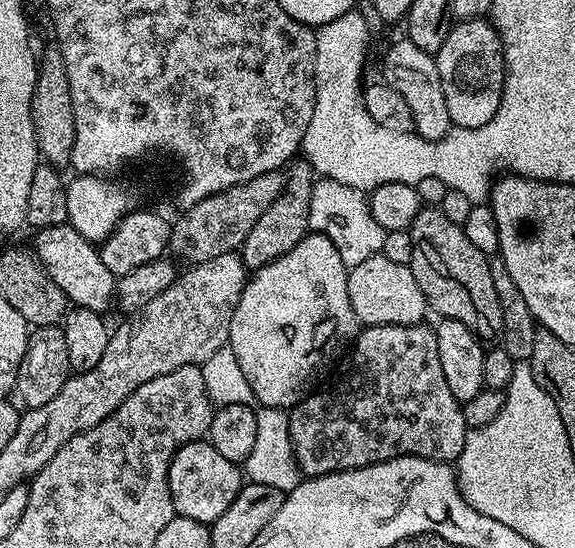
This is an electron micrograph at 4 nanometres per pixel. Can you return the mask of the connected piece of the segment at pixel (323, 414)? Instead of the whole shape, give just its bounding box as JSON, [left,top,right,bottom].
[287,322,469,478]

